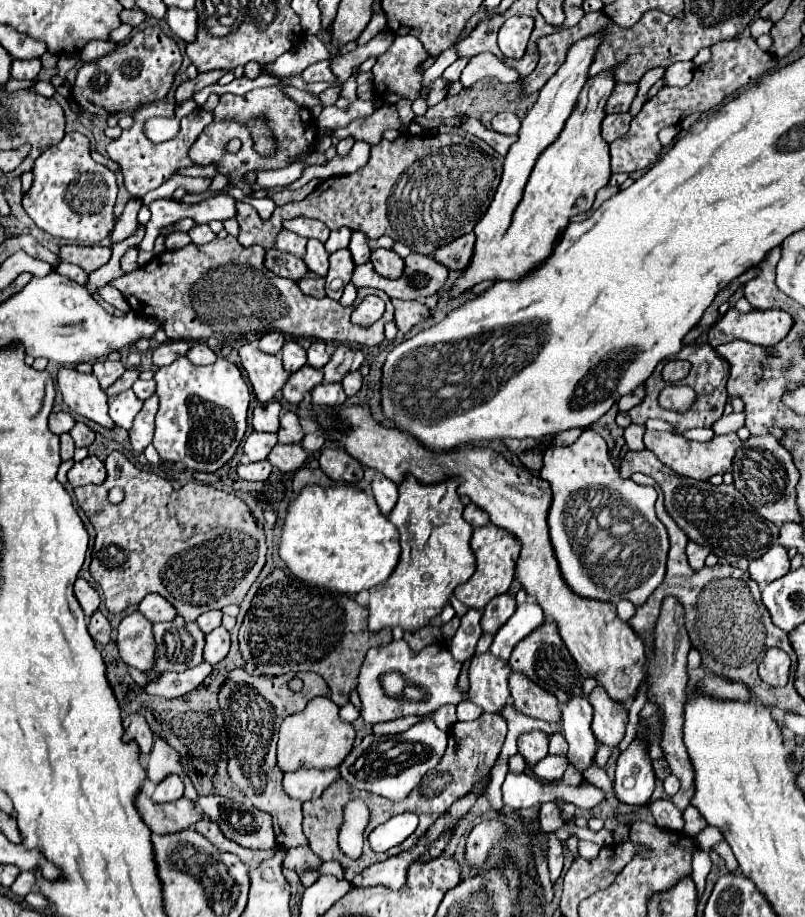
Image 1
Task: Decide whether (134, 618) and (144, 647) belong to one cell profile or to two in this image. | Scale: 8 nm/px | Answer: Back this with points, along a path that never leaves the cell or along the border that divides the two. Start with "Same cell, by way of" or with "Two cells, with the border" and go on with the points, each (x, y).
Same cell, by way of (147, 627)

